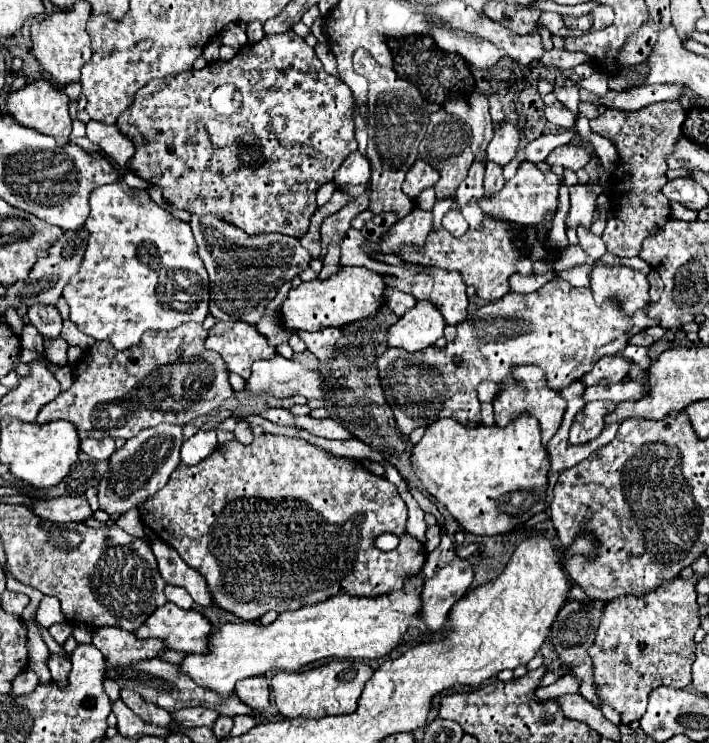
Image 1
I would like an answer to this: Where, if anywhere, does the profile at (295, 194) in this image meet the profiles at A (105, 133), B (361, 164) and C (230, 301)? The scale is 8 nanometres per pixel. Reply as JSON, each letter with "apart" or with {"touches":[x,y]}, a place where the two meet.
{"A":{"touches":[131,141]},"B":{"touches":[341,164]},"C":{"touches":[242,229]}}

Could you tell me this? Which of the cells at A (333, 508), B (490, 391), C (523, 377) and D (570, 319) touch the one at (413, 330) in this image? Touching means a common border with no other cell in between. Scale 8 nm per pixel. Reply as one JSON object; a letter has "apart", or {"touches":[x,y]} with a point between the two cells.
{"A":"apart","B":"apart","C":"apart","D":{"touches":[410,351]}}

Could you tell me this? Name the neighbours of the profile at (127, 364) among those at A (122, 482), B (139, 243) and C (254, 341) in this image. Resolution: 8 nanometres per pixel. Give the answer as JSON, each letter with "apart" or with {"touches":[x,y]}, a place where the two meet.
{"A":{"touches":[154,427]},"B":{"touches":[144,334]},"C":{"touches":[215,351]}}

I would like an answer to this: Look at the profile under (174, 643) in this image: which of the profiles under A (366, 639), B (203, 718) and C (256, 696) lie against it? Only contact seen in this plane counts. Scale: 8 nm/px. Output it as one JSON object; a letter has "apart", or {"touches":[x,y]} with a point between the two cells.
{"A":{"touches":[206,645]},"B":"apart","C":"apart"}

